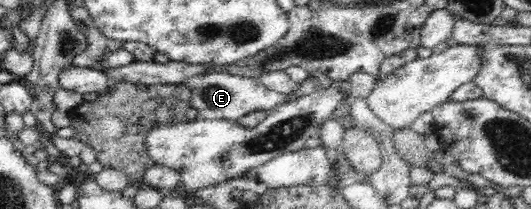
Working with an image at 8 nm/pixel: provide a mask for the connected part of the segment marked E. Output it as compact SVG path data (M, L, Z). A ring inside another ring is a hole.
M210 72L192 84L190 106L198 112L198 120L228 120L237 122L239 117L247 113L268 112L280 105L292 103L288 96L267 89L259 78L232 75L226 72Z

